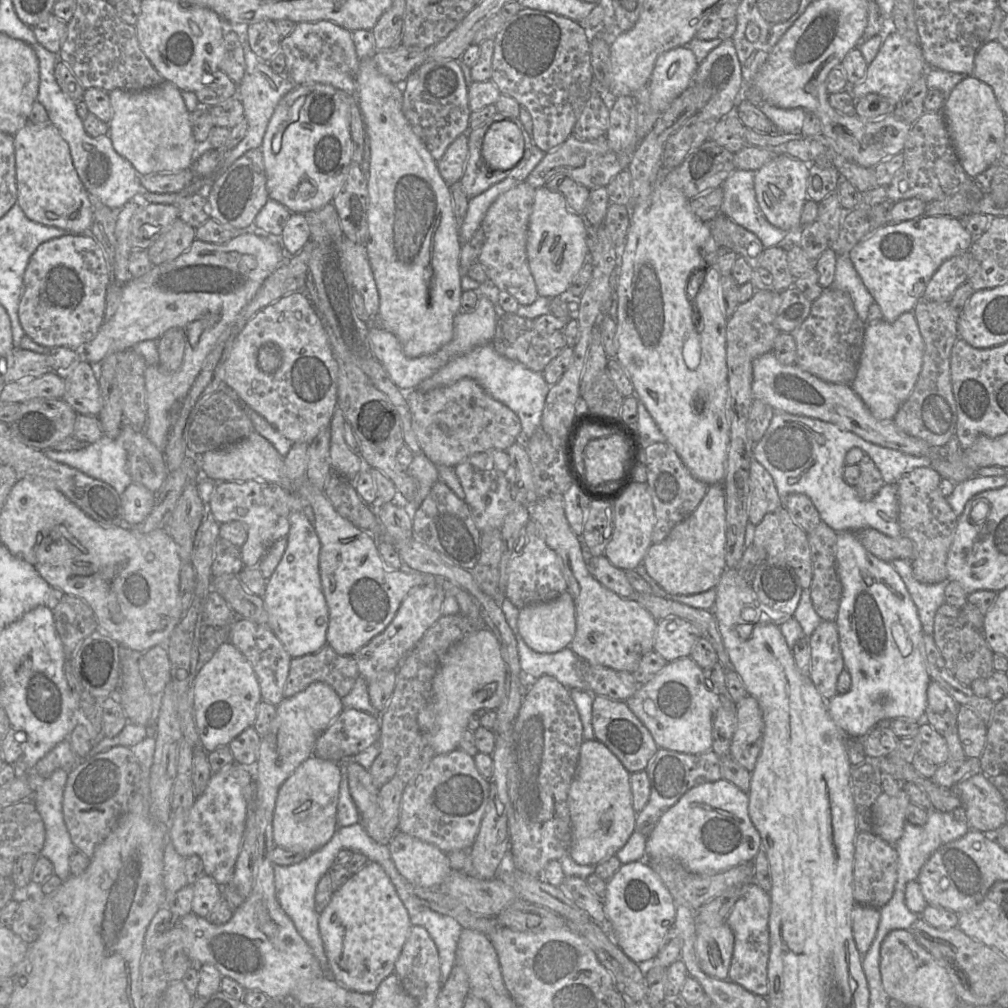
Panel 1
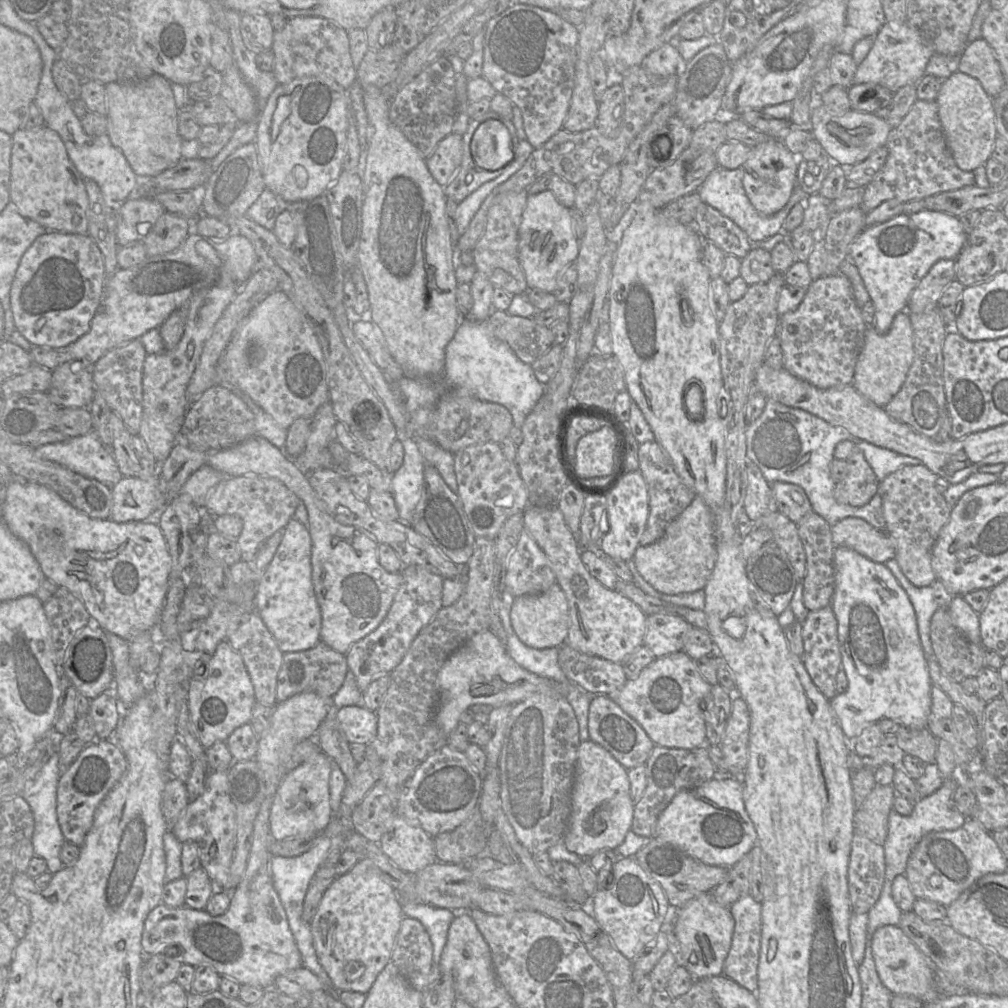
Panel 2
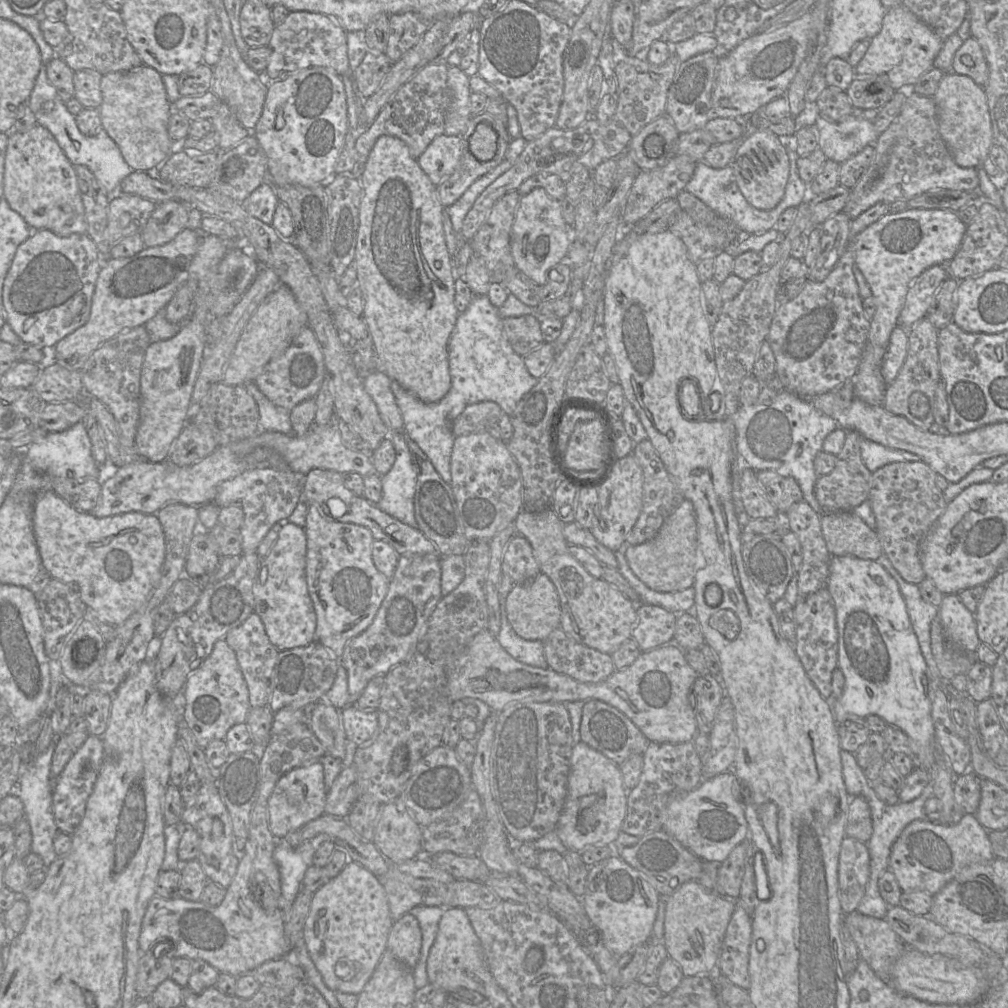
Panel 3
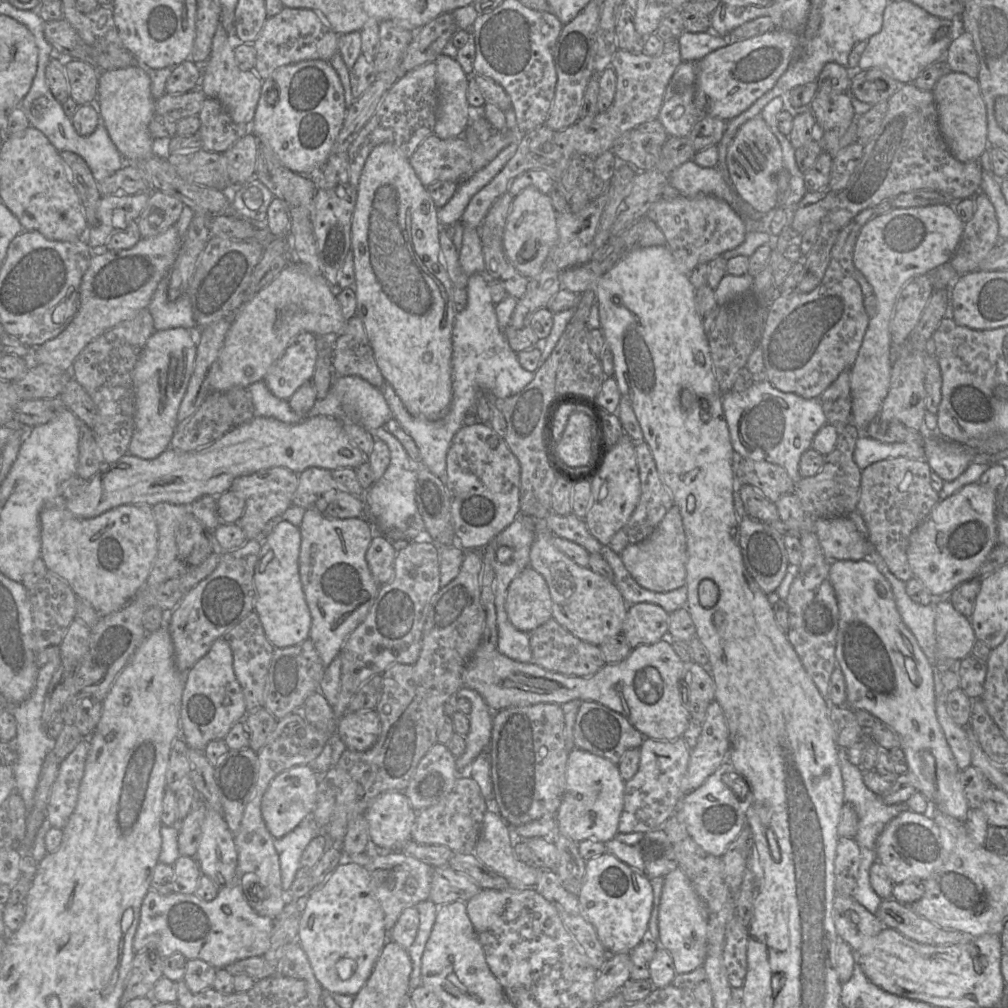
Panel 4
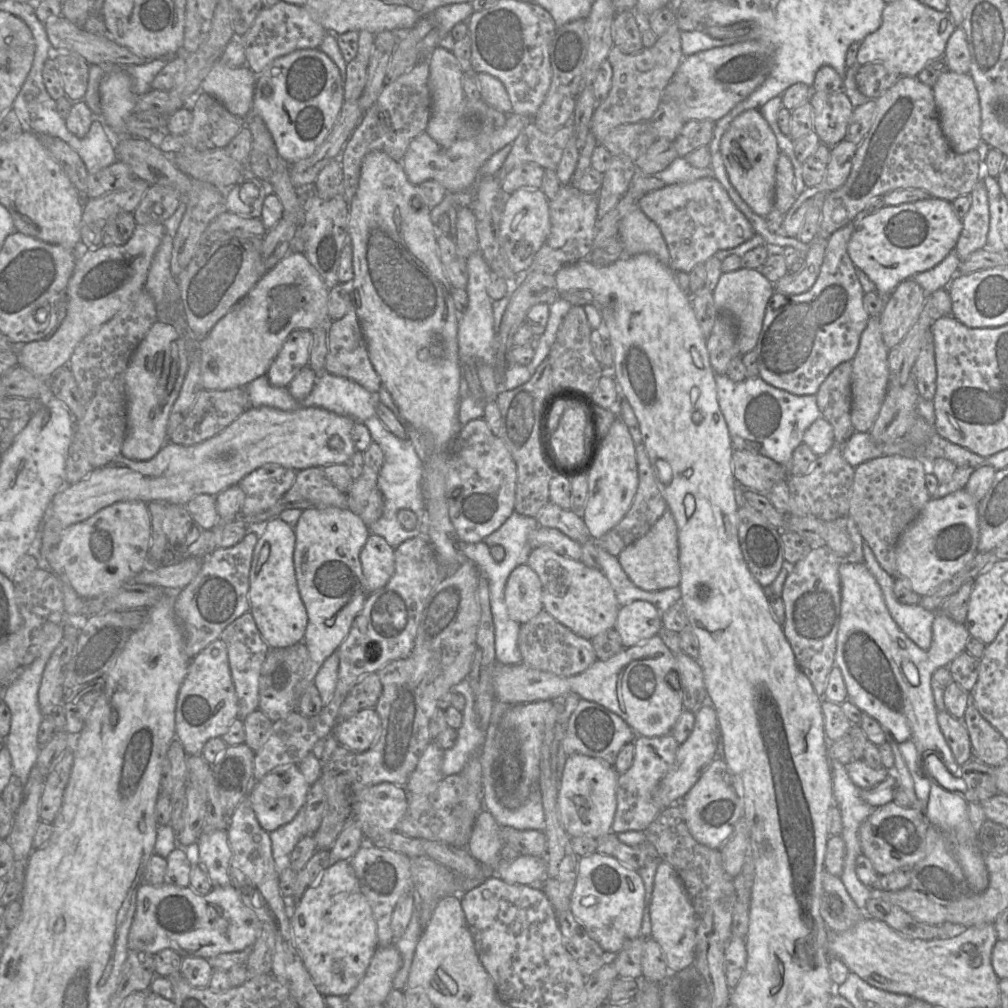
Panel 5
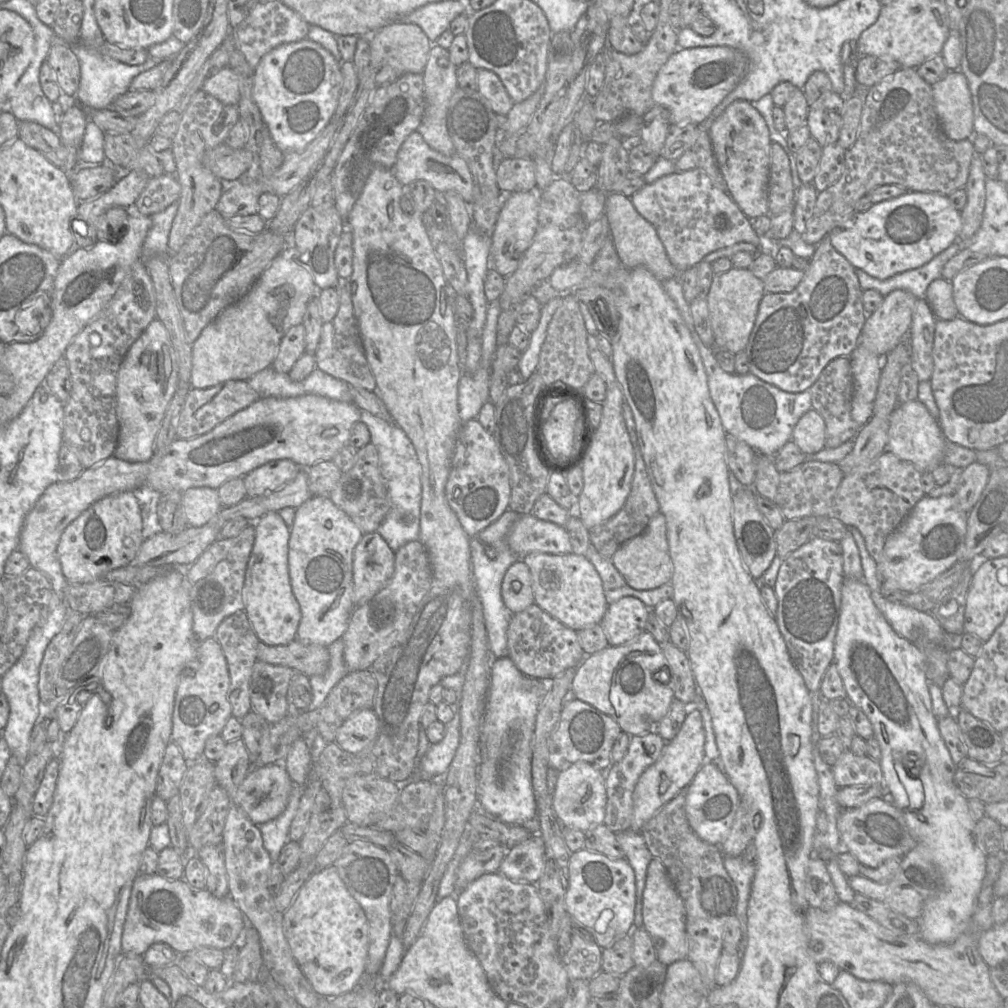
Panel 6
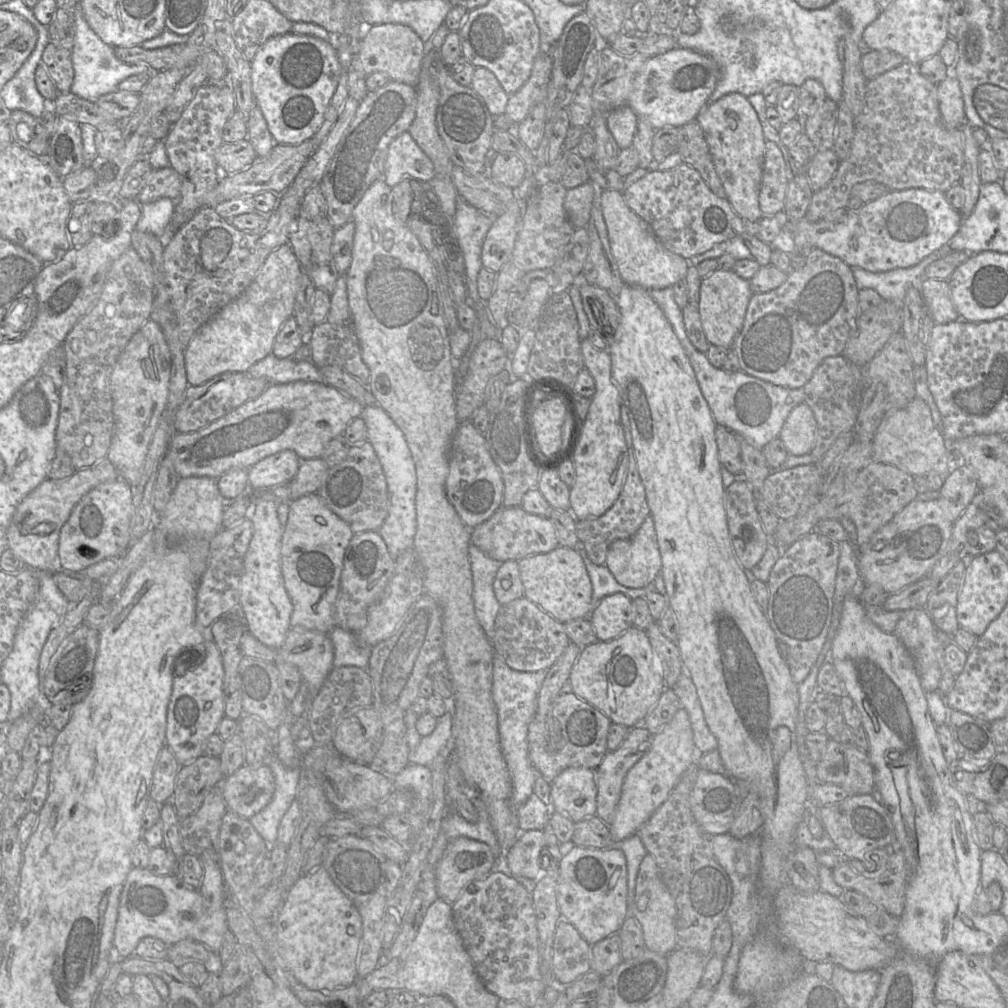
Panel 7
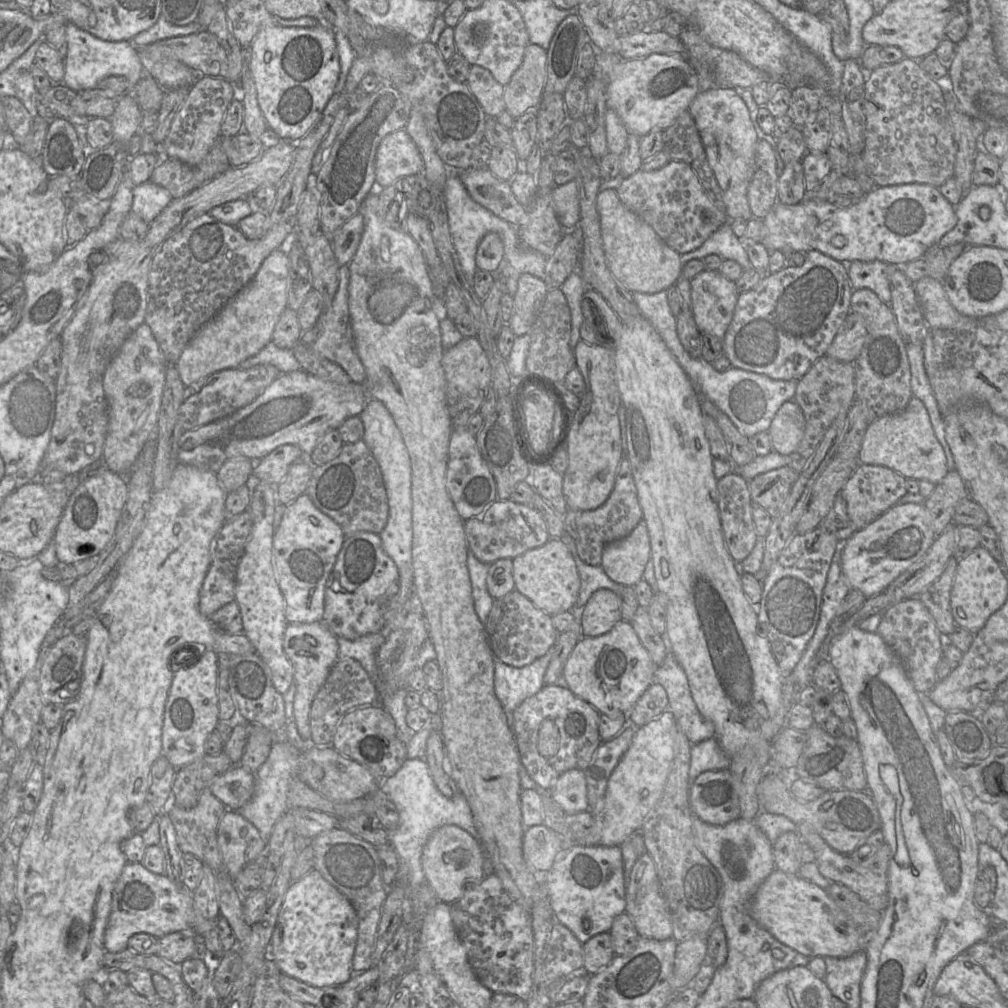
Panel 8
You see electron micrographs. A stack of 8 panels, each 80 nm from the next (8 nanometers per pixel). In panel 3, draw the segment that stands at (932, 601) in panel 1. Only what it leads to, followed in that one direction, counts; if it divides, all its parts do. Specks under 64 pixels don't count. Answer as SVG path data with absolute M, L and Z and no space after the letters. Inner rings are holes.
M885 555L879 557L876 562L883 566L897 582L931 680L935 686L942 686L943 678L931 649L931 623L938 616L938 608L925 602L920 595L918 586L906 582Z

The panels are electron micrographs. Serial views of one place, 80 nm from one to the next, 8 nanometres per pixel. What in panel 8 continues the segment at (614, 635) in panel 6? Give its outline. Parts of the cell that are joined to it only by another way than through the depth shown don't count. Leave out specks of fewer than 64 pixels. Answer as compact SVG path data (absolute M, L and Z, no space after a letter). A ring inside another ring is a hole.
M607 589L595 591L585 604L581 616L582 637L598 637L622 620L621 599Z

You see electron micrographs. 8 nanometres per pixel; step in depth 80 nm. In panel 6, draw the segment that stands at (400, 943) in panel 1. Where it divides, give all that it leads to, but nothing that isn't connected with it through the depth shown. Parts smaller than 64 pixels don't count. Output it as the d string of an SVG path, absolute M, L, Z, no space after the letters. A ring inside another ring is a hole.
M334 865L315 871L300 888L283 913L283 931L295 961L321 996L349 992L363 979L369 945L368 921Z

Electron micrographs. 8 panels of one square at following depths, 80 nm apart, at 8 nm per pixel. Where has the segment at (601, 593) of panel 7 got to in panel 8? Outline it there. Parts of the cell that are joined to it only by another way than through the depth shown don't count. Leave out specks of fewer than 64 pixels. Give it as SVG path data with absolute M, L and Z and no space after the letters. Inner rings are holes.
M564 534L560 540L568 548L574 559L581 583L578 599L573 608L584 608L591 595L599 589L607 589L615 594L620 594L622 587L628 587L613 582L600 566L594 567L583 562L577 554L573 539L569 535Z

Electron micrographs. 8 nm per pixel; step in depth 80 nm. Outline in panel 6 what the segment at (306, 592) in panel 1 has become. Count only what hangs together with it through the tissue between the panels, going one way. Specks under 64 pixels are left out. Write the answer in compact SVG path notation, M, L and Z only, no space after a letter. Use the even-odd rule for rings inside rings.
M269 512L249 524L255 526L256 534L243 587L244 611L261 642L270 646L285 645L297 639L302 615L289 575L290 528L278 512Z

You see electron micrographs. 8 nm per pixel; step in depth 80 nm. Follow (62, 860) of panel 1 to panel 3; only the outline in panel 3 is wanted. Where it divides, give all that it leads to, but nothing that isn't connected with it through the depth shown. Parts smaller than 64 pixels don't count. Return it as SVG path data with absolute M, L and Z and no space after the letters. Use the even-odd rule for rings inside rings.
M54 733L54 740L50 743L48 748L42 752L28 767L25 767L18 779L20 784L19 798L23 802L25 818L29 822L32 836L31 852L42 858L45 868L48 868L58 857L53 846L53 840L58 832L58 828L55 824L53 814L53 783L50 780L50 769L52 756L59 737L60 735L56 735Z

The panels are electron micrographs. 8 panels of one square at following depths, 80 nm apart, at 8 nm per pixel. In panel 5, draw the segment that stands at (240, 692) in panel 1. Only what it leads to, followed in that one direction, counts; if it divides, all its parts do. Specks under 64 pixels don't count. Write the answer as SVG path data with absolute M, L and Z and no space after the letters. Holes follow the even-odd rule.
M217 639L190 659L187 674L181 684L175 709L176 737L188 755L202 755L208 739L221 737L238 717L238 700L232 681L228 651Z

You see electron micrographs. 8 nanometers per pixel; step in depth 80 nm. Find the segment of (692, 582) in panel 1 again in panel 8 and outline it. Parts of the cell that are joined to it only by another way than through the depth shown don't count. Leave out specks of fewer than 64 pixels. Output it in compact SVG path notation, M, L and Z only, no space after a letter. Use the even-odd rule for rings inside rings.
M642 519L628 536L605 545L600 567L613 582L632 587L643 579L650 559L650 539Z

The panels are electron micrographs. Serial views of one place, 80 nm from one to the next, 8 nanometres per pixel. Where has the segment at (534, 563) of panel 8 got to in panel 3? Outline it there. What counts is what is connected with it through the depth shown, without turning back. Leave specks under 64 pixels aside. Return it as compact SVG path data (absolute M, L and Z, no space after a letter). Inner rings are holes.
M552 509L537 513L521 510L514 520L514 526L516 534L522 535L530 543L533 556L541 573L546 575L556 588L561 608L560 625L564 633L578 643L603 654L610 656L614 653L626 639L631 637L637 621L636 605L603 579L597 579L590 575L569 553L569 544L565 540L562 532L563 523L558 519Z

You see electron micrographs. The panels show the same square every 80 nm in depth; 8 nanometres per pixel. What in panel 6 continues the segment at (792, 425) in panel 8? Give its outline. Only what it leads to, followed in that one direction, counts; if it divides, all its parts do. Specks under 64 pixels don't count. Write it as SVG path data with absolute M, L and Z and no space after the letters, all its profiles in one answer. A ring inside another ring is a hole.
M814 410L807 411L797 422L792 439L806 455L813 455L825 448L826 425Z

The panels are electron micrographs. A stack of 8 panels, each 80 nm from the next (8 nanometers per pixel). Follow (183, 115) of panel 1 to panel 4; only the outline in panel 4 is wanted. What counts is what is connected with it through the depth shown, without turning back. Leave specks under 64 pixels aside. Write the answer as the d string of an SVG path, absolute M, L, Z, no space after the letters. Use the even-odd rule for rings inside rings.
M142 65L99 71L96 107L102 124L121 156L128 163L154 155L153 138L148 126L153 116L155 99L151 94L151 79Z

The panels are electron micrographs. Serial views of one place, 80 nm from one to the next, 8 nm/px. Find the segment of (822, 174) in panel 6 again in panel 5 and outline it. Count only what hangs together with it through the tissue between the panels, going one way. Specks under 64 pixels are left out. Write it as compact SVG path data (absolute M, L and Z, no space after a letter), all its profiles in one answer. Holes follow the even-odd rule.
M842 140L830 148L830 159L822 182L816 186L824 191L834 191L847 180L857 145Z

